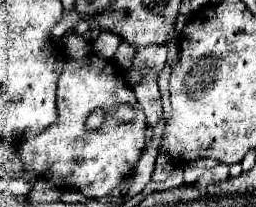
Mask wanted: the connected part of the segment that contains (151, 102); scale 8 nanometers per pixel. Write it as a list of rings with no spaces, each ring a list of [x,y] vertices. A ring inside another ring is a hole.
[[[142,75],[142,81],[134,87],[138,105],[144,109],[148,125],[156,125],[162,117],[162,101],[160,101],[160,91],[156,83],[156,75]]]

